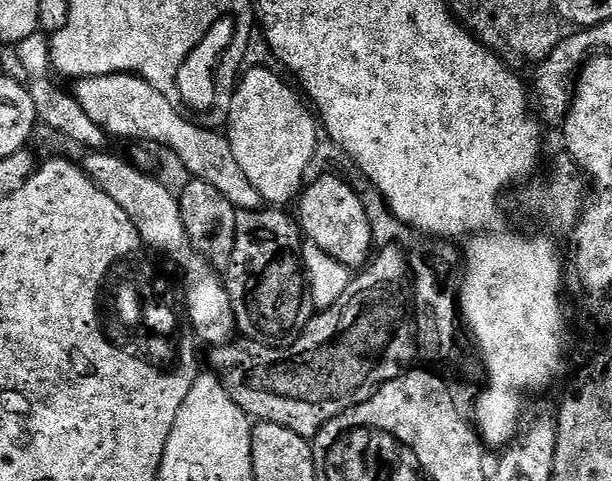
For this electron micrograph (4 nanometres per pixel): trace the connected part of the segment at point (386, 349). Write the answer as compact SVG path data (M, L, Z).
M386 246L377 251L376 257L359 273L357 276L351 277L350 287L344 292L344 296L340 296L340 300L336 300L336 304L332 304L329 308L324 311L315 313L313 317L310 319L310 323L306 326L305 332L301 334L300 337L296 339L295 342L289 343L285 348L275 348L273 345L267 344L265 342L251 342L249 340L231 340L229 342L225 342L222 346L213 347L209 351L210 353L210 366L209 369L213 371L213 373L217 374L219 380L224 384L224 388L228 392L228 396L232 396L232 400L236 400L236 404L241 408L243 412L246 413L251 419L257 420L258 422L271 422L272 424L280 424L284 428L288 428L292 432L296 432L296 436L300 436L301 438L307 440L313 440L317 434L319 434L324 428L324 424L326 422L332 421L336 416L340 416L344 412L348 412L348 408L356 408L356 404L364 404L364 400L368 400L373 394L380 389L384 384L388 384L388 380L396 380L401 374L405 374L407 370L411 369L412 363L410 362L414 358L414 353L417 352L418 346L420 350L420 330L416 325L416 318L414 322L414 310L410 307L410 294L412 298L412 282L410 286L410 270L412 271L412 262L408 257L406 258L406 254L401 250L398 246Z

